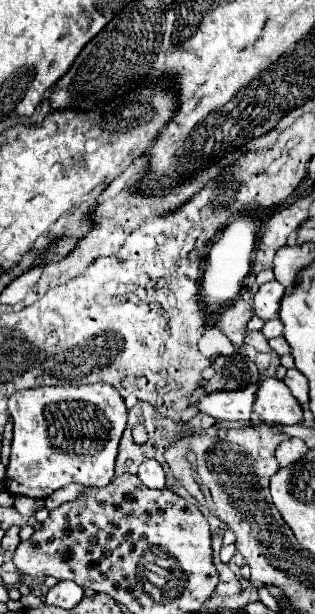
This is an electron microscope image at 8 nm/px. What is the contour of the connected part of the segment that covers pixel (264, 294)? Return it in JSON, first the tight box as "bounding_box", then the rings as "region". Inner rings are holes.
{"bounding_box":[253,280,285,320],"region":[[[277,280],[265,282],[263,286],[259,286],[259,292],[255,294],[255,304],[253,304],[255,314],[263,320],[271,320],[277,314],[277,304],[283,294],[285,294],[285,286],[281,286]]]}

